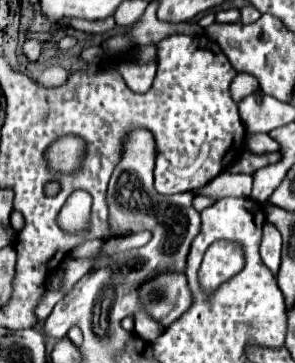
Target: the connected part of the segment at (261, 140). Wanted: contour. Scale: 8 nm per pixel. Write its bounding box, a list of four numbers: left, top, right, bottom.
[247,132,279,152]

